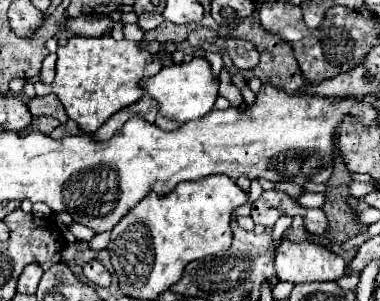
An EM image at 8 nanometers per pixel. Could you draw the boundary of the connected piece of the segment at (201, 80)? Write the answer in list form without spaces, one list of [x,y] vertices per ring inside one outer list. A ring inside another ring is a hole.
[[[200,57],[200,59],[192,59],[188,63],[162,67],[162,71],[158,75],[144,81],[144,89],[148,91],[148,95],[152,95],[158,101],[162,115],[166,115],[178,123],[186,123],[192,119],[200,119],[212,111],[214,101],[218,97],[218,79],[214,77],[210,63],[204,57]]]

